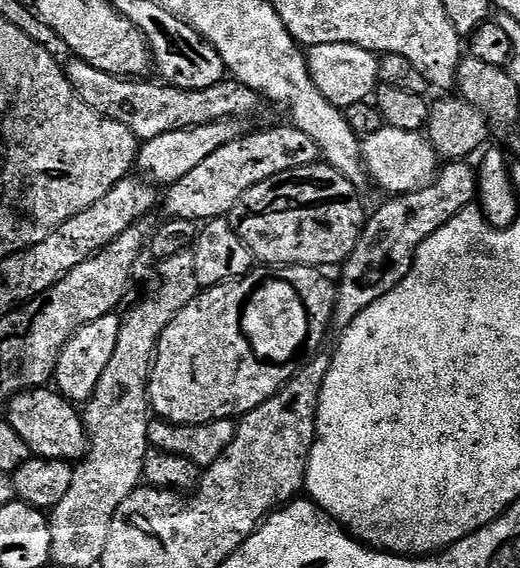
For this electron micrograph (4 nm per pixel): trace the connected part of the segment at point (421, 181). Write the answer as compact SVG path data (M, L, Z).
M385 124L379 127L379 130L372 131L367 138L361 139L362 160L371 183L374 181L380 189L387 190L387 195L397 196L423 190L429 182L437 178L440 155L425 133L401 131Z

